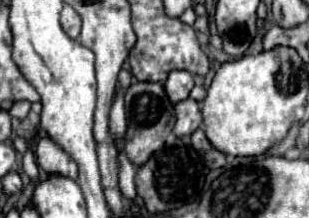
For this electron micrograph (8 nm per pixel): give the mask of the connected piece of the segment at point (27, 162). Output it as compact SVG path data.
M29 147L27 153L23 155L23 171L31 177L31 179L37 179L39 175L39 167L37 167L37 161L35 161L35 155L33 155L33 149Z

